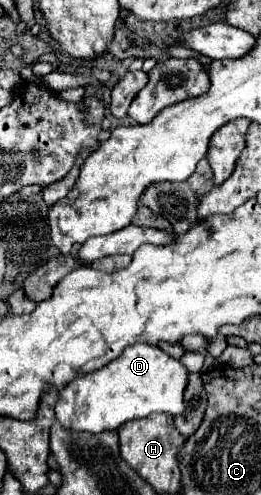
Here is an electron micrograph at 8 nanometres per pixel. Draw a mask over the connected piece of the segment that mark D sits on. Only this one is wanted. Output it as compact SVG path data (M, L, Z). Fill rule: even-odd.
M129 345L111 365L99 369L99 373L75 377L71 385L65 385L59 391L55 415L63 427L89 433L119 429L125 421L147 417L149 413L179 415L185 411L183 391L187 381L189 377L181 361L167 355L157 345Z

